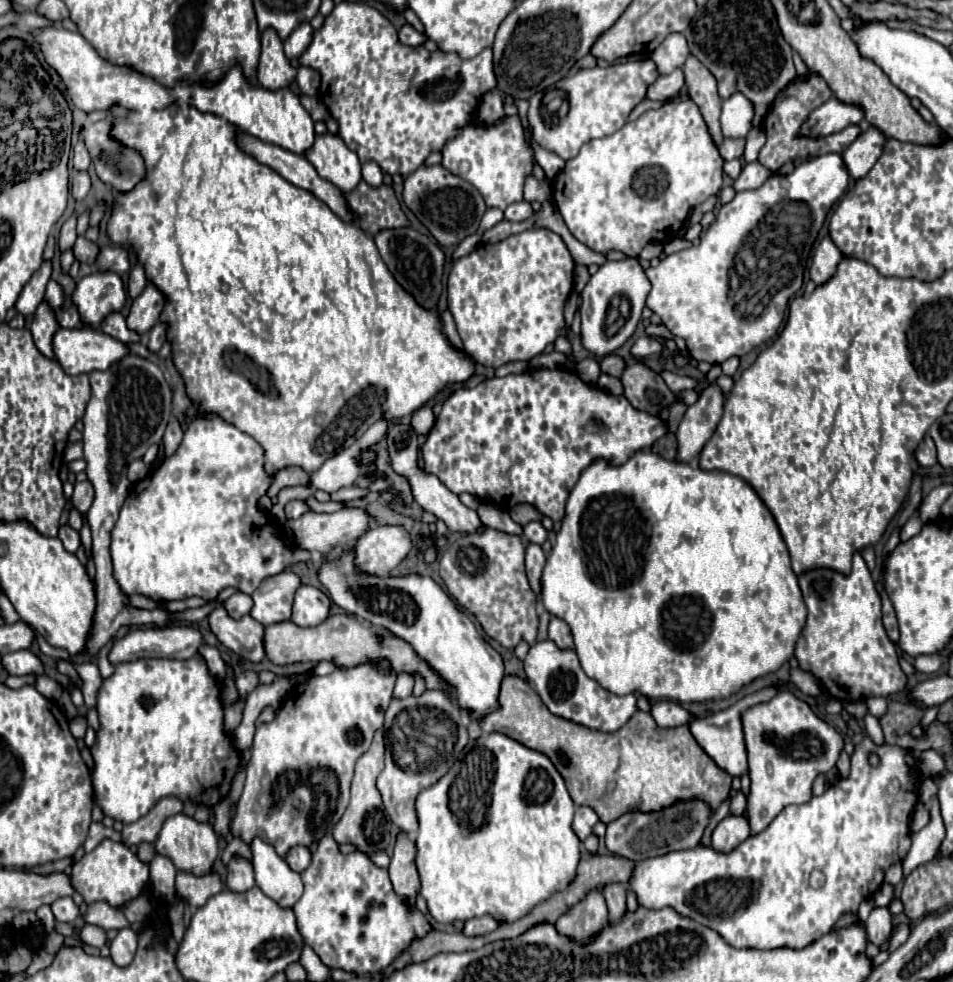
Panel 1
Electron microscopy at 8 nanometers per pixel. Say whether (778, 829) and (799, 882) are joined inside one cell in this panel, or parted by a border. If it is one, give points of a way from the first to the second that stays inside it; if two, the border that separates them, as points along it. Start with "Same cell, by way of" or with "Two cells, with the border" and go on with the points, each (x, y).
Same cell, by way of (784, 855)

